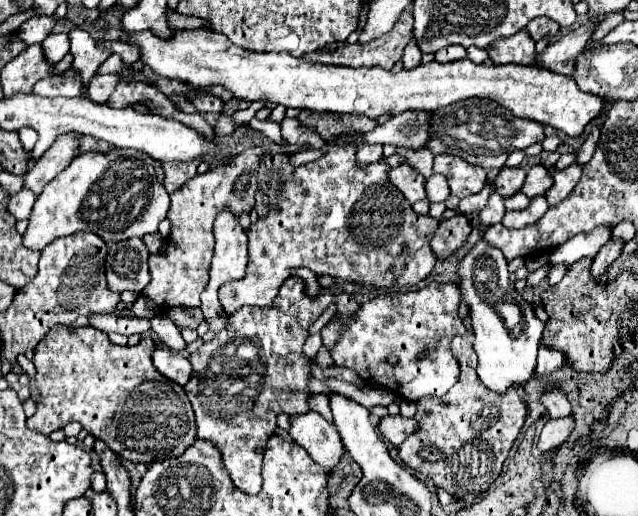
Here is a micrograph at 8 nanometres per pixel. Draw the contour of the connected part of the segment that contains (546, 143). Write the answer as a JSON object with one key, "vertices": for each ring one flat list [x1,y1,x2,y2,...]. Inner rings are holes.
{"vertices":[[542,125,542,126,544,127,544,133,546,135,544,141,542,142,543,150,556,151,558,146,562,142,559,137,559,132,548,125]]}

